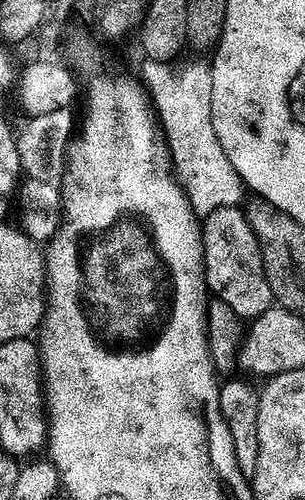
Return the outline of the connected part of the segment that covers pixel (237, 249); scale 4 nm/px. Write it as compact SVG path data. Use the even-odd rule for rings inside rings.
M241 206L215 208L215 212L204 215L201 222L201 243L205 257L205 284L214 299L231 307L242 320L258 318L274 305L271 284L263 272L263 256L259 252L259 240L247 224Z

